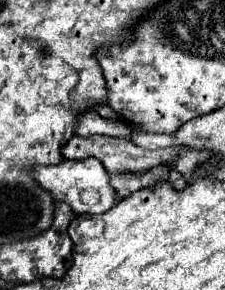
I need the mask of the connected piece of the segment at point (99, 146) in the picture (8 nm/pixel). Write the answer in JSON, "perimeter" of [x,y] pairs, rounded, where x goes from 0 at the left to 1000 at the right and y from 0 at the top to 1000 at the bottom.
{"perimeter":[[[324,469],[289,503],[280,503],[280,545],[298,552],[369,552],[369,545],[440,545],[476,586],[476,600],[556,600],[556,593],[609,593],[636,600],[689,572],[716,572],[724,559],[751,559],[787,538],[787,524],[813,510],[742,510],[742,517],[689,517],[689,524],[653,524],[636,510],[609,510],[582,483],[556,476],[476,476],[476,469],[396,469],[396,476],[360,476],[360,469]]]}

